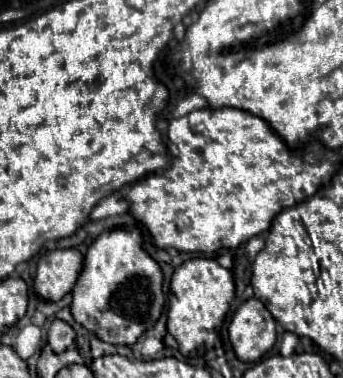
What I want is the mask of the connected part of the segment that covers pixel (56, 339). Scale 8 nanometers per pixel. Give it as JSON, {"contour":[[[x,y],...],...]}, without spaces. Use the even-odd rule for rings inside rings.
{"contour":[[[56,318],[56,320],[50,324],[50,330],[48,330],[48,344],[52,346],[52,350],[54,350],[56,354],[60,354],[60,352],[68,350],[68,348],[74,344],[74,336],[76,336],[74,328],[72,328],[68,322]]]}

